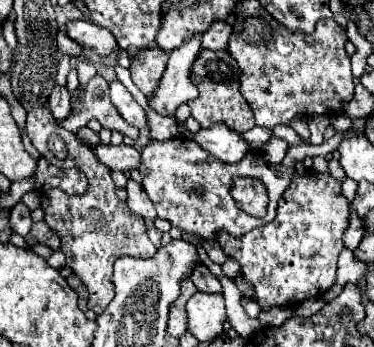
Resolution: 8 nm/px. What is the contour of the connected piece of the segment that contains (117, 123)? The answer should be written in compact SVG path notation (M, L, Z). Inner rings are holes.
M95 75L89 81L81 99L79 99L79 91L71 91L71 109L73 109L71 115L67 119L59 121L59 125L67 131L77 133L81 127L87 125L89 119L97 119L107 129L117 129L123 135L129 135L133 141L139 139L139 131L135 131L135 127L125 123L125 120L112 105L109 96L109 83L99 75Z

